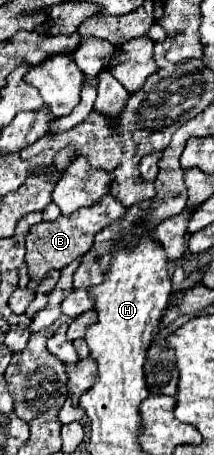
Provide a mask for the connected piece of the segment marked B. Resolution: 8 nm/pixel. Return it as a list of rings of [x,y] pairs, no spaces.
[[[107,195],[105,199],[101,199],[99,203],[95,203],[93,207],[79,209],[79,211],[75,211],[69,217],[61,215],[57,221],[49,221],[49,223],[41,221],[35,227],[31,227],[31,231],[27,235],[27,255],[25,255],[31,279],[41,281],[43,275],[49,269],[63,269],[73,259],[85,255],[91,249],[93,237],[103,227],[107,227],[107,223],[113,223],[115,219],[121,219],[123,211],[125,211],[125,207],[113,195]]]

